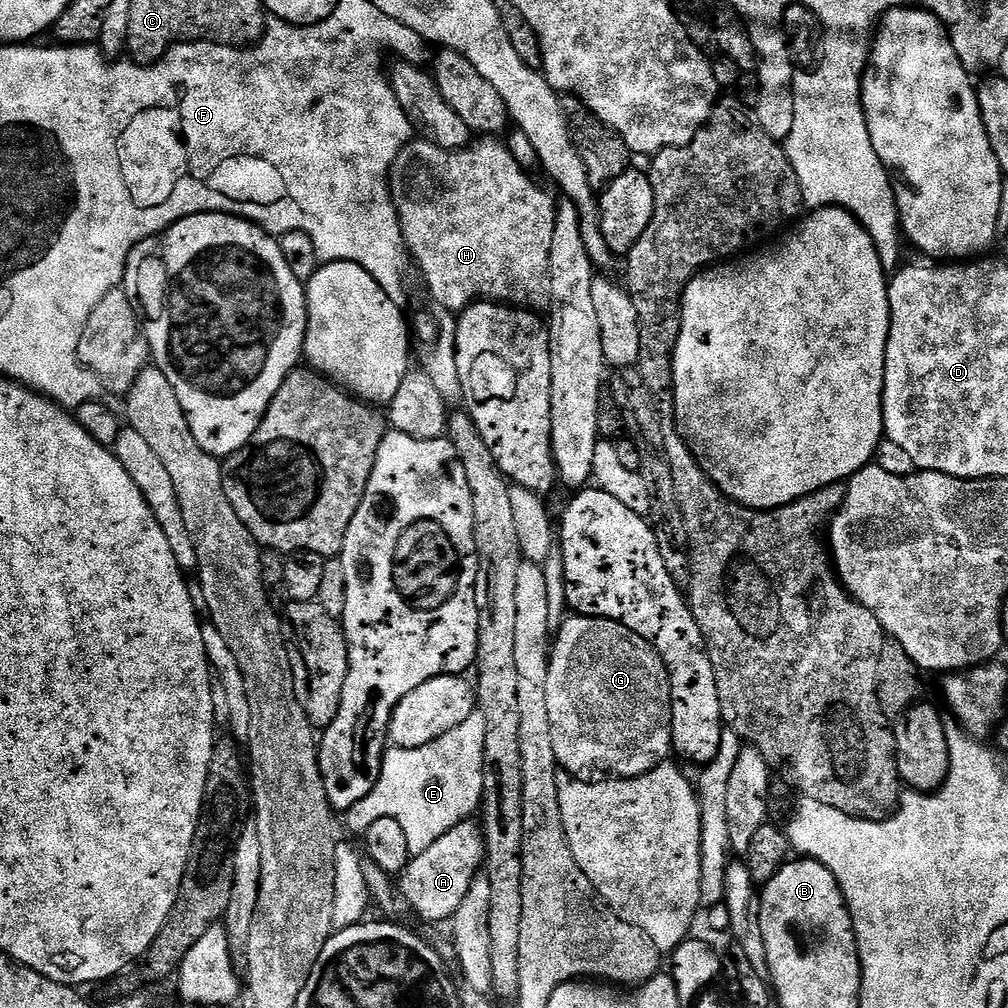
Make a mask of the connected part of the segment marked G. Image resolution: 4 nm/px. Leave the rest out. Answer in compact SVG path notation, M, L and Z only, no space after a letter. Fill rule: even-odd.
M575 614L569 615L567 619L565 619L564 623L560 625L558 631L554 636L554 643L550 648L550 655L548 657L548 673L546 674L546 706L548 707L548 711L550 713L550 738L554 738L554 754L556 755L556 763L559 765L561 769L564 768L565 773L568 774L588 774L584 772L604 772L600 774L611 774L616 778L627 778L630 776L641 776L642 774L646 774L650 770L654 770L658 767L659 764L665 763L669 759L670 753L673 751L672 746L672 687L670 686L670 678L668 677L668 671L666 670L666 666L662 662L662 658L657 654L655 648L652 647L651 644L648 643L647 640L644 640L638 634L634 634L629 630L626 626L622 626L618 622L614 622L613 620L607 620L606 618L602 618L601 616L577 616Z

